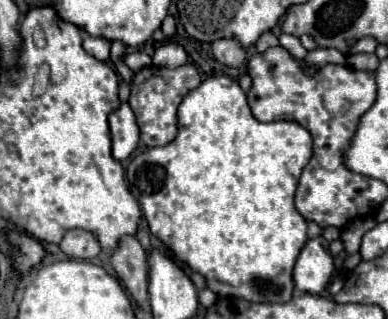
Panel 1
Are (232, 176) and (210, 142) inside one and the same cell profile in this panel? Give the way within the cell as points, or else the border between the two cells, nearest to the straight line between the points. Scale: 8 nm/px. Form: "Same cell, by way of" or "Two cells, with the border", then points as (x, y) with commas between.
Same cell, by way of (222, 158)

